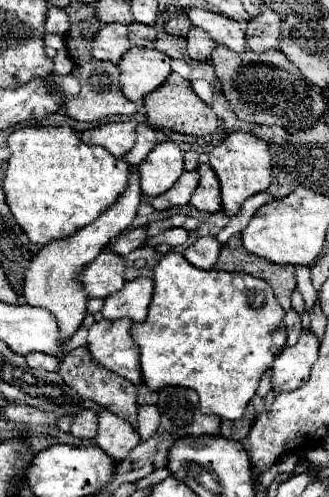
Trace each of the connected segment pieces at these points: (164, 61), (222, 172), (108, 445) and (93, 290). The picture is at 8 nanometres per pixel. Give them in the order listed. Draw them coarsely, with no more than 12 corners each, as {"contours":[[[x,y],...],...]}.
{"contours":[[[129,48],[119,88],[139,102],[169,76],[171,58],[149,48]],[[243,130],[209,152],[223,210],[269,188],[267,144]],[[99,406],[95,442],[125,460],[141,440],[131,422]],[[101,252],[81,270],[89,298],[105,298],[123,288],[125,262]]]}

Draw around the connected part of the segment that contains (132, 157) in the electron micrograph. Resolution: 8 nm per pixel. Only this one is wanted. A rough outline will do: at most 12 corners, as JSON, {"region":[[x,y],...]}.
{"region":[[137,124],[137,142],[127,154],[129,164],[145,156],[167,136],[149,124]]}

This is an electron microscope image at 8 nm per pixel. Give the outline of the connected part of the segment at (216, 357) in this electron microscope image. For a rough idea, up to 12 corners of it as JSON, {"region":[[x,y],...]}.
{"region":[[171,252],[133,324],[149,390],[243,416],[285,310],[269,282]]}

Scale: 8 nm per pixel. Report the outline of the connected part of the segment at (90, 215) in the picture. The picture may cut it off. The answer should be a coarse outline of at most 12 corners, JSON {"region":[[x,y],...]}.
{"region":[[71,126],[7,140],[3,192],[33,244],[93,222],[129,166]]}

